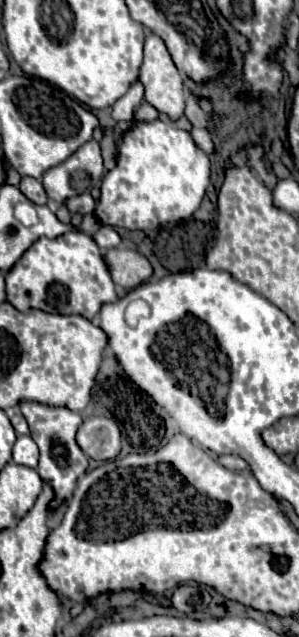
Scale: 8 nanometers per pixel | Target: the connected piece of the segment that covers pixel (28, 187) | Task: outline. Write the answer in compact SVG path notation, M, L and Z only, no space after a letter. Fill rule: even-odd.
M22 177L22 181L20 181L18 187L22 189L22 193L26 193L26 197L28 197L32 203L36 203L36 205L46 205L48 197L46 197L46 191L44 191L44 187L42 187L40 181L36 181L36 179L32 179L32 177Z

